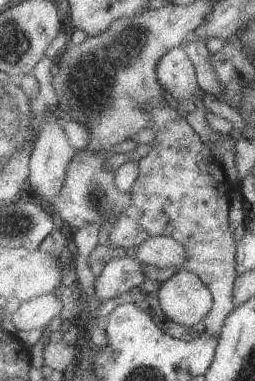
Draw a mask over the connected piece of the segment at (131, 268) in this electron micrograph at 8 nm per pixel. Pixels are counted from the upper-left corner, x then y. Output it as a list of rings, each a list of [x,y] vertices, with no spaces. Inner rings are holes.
[[[128,256],[111,258],[105,262],[99,277],[93,283],[94,294],[99,299],[99,304],[113,299],[118,301],[125,288],[143,282],[147,277],[141,265],[142,262]]]

